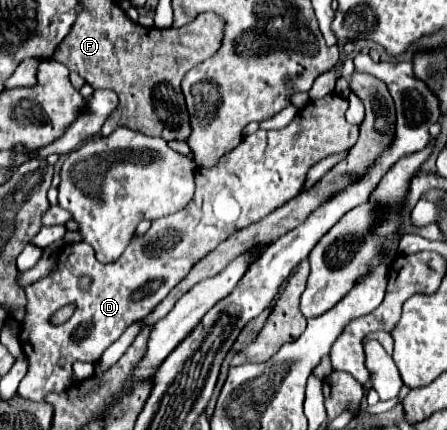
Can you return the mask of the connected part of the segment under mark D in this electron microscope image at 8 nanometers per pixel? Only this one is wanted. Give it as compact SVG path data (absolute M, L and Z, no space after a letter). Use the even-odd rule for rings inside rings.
M328 94L308 102L286 128L248 134L214 168L198 168L194 172L196 194L190 204L176 214L154 220L146 234L134 234L134 240L130 240L116 262L101 264L86 242L66 244L58 256L56 270L40 284L26 288L28 314L21 323L19 339L30 368L20 382L18 394L28 400L44 400L48 392L64 392L72 384L70 374L74 362L100 360L102 352L130 324L150 314L198 260L234 232L262 220L298 196L310 166L356 144L358 126L346 122L346 108L348 102L344 98ZM80 276L92 278L88 290L80 290ZM66 304L76 306L72 318L60 326L52 326L50 316Z

